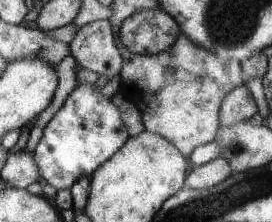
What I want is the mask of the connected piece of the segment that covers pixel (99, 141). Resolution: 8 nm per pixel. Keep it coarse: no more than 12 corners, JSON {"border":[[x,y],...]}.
{"border":[[78,86],[34,151],[71,189],[128,138],[110,97]]}

